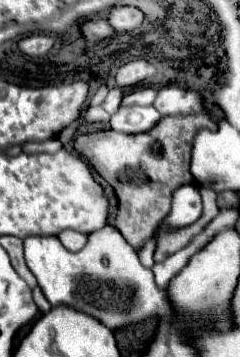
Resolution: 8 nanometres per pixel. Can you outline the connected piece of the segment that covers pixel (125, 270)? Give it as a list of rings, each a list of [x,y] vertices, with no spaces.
[[[114,226],[90,234],[86,248],[80,252],[66,250],[56,236],[28,236],[24,240],[24,258],[52,306],[64,304],[80,310],[106,324],[110,330],[120,330],[144,322],[146,318],[172,322],[172,316],[178,316],[170,304],[168,292],[158,288],[154,272],[140,264],[134,248]]]

